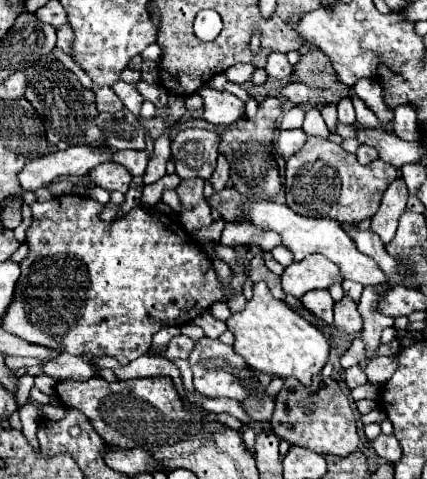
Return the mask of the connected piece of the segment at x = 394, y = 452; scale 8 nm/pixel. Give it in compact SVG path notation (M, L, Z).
M378 435L374 441L372 441L376 453L386 459L388 463L396 463L400 457L402 457L402 449L400 449L400 443L396 441L394 435Z

